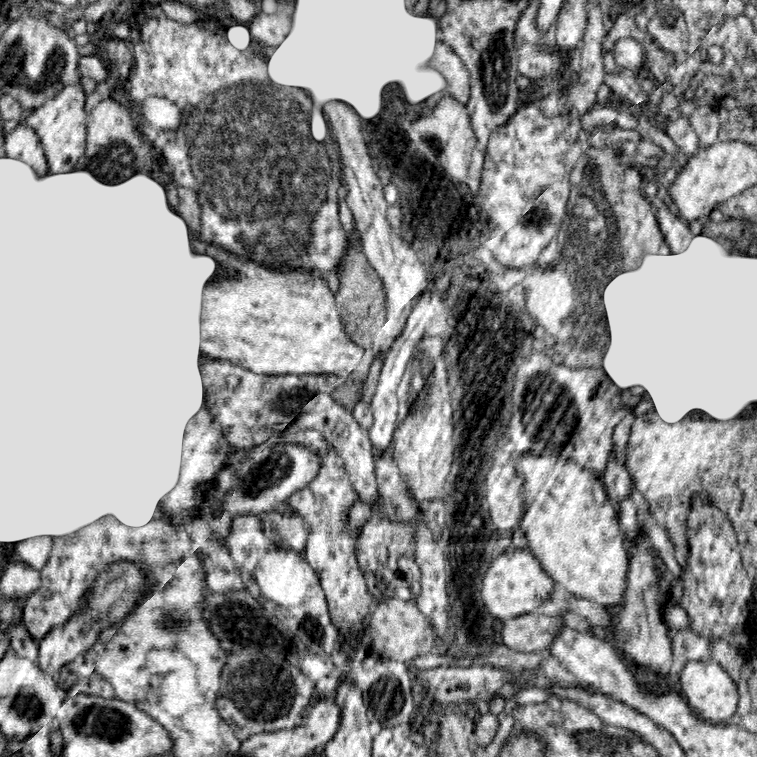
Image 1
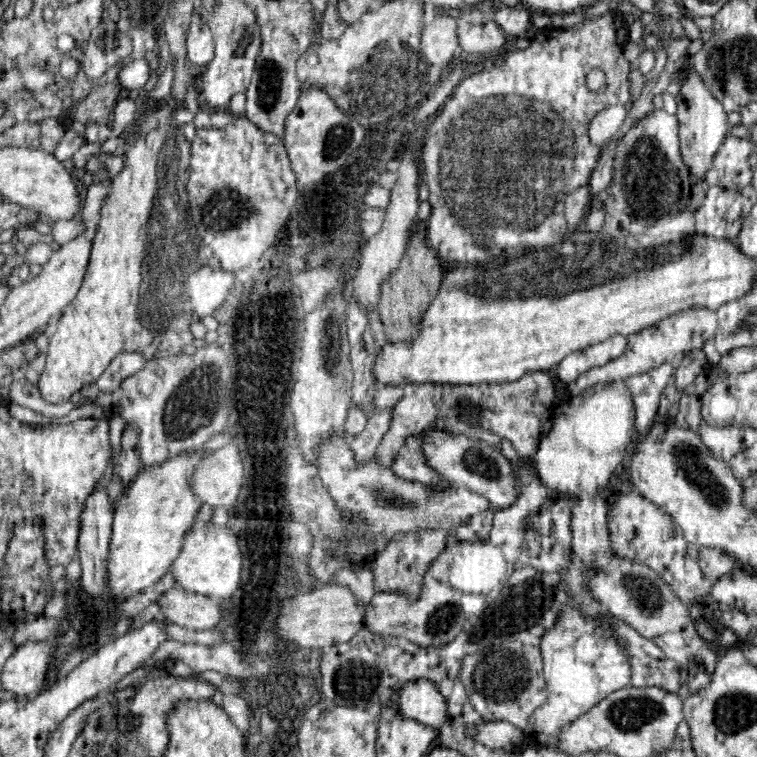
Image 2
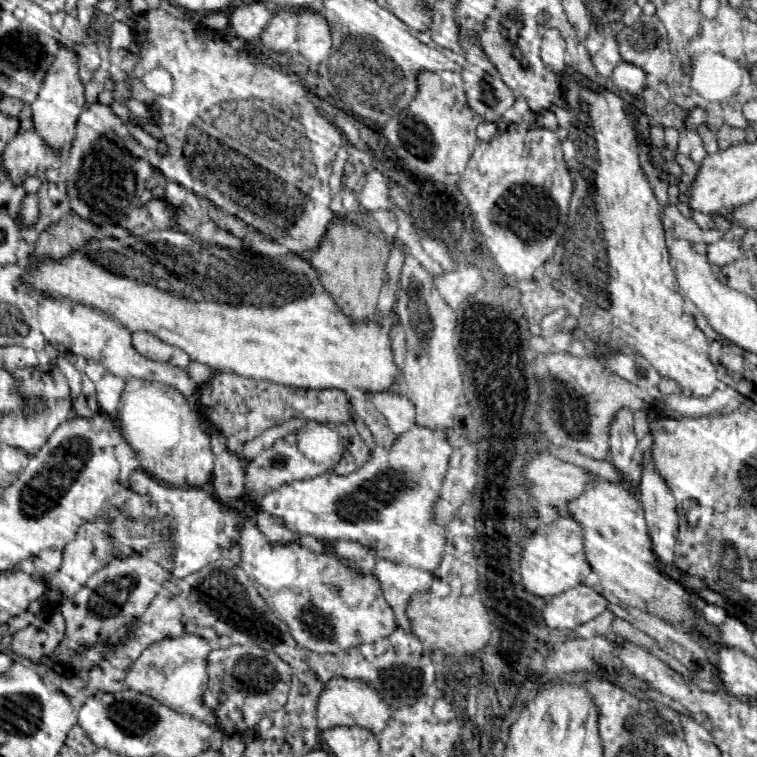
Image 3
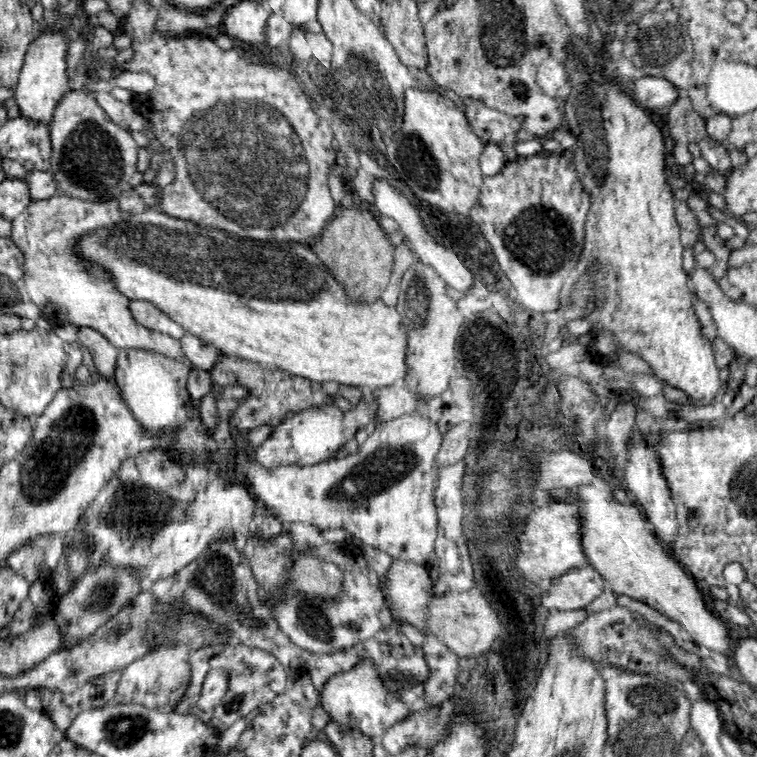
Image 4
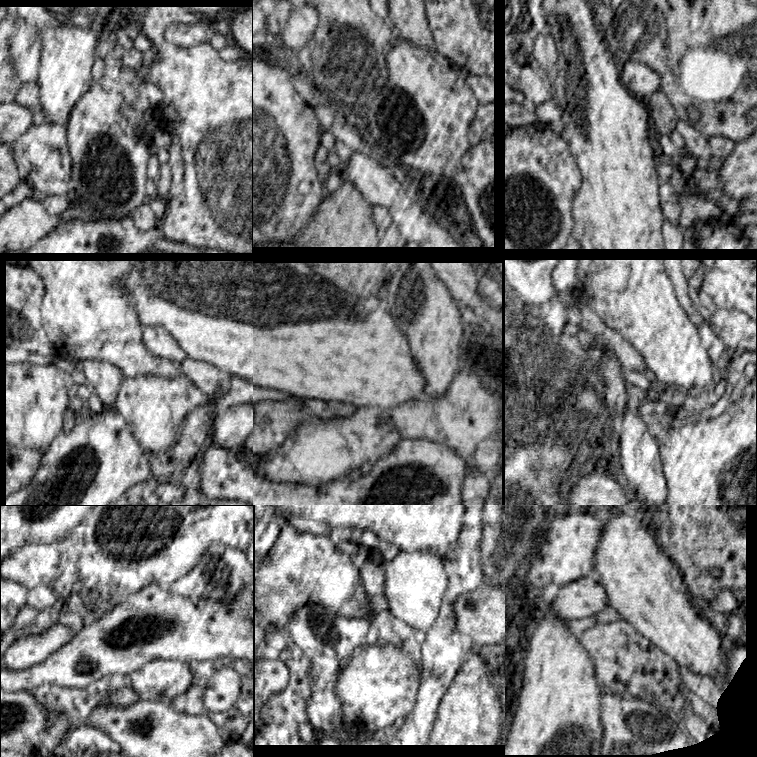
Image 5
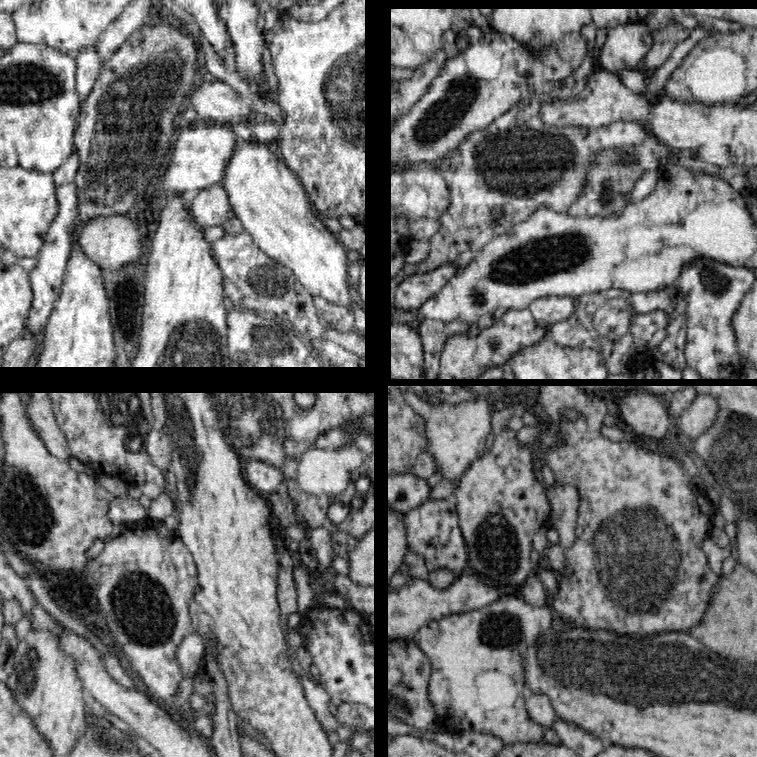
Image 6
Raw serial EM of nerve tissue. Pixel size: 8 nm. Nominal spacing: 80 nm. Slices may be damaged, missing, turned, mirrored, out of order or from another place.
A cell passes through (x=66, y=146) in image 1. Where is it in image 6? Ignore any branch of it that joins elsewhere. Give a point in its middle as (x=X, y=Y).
(x=455, y=437)

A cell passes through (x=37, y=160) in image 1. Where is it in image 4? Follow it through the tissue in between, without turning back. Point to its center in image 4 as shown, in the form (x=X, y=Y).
(x=22, y=140)

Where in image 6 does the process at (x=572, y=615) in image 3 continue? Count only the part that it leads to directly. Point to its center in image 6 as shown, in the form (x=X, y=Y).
(x=209, y=208)

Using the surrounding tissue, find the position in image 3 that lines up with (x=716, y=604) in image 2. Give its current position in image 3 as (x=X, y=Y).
(x=40, y=604)

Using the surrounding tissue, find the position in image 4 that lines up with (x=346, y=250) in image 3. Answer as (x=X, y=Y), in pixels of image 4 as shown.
(x=351, y=251)

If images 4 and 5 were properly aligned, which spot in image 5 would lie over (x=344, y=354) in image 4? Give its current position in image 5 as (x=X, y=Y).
(x=339, y=370)

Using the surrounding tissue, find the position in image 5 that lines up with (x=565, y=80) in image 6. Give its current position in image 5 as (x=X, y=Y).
(x=180, y=458)

